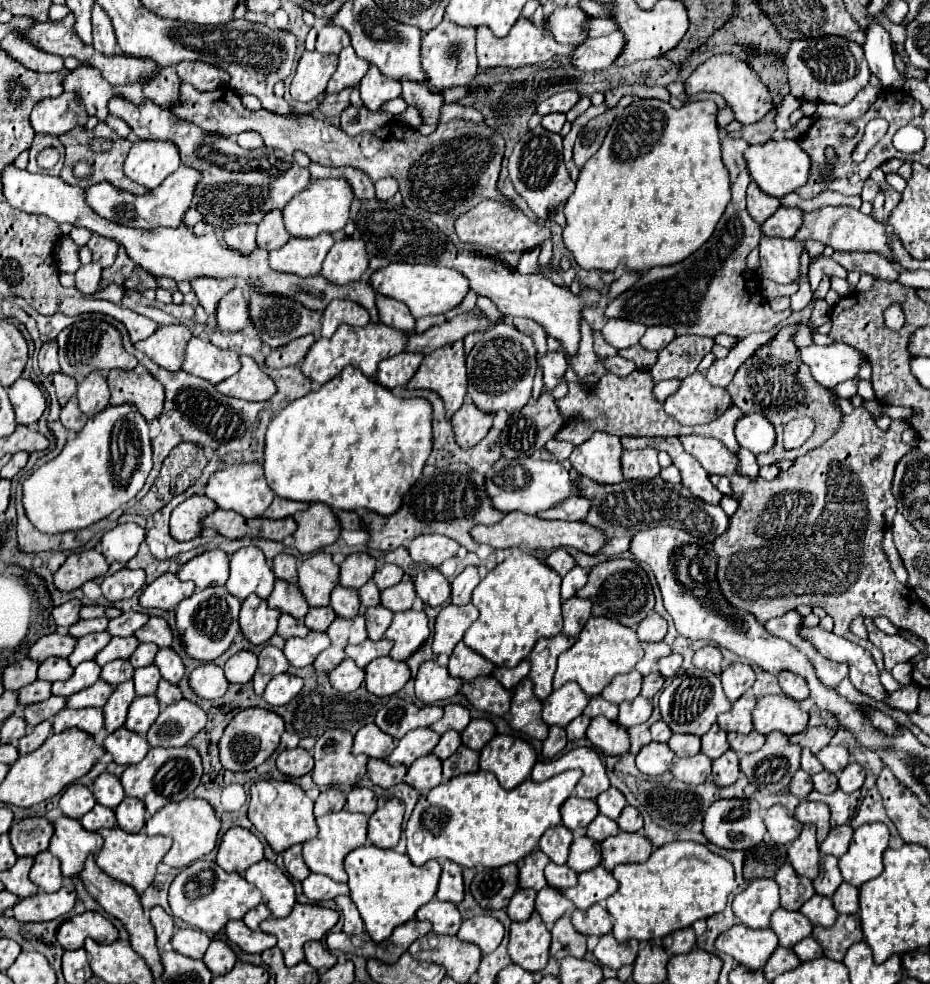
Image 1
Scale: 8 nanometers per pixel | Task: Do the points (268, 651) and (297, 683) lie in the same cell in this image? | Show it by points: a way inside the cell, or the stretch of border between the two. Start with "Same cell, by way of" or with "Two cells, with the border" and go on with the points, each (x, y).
Two cells, with the border (263, 695), (263, 692), (265, 691), (267, 684), (269, 684), (269, 682), (275, 676), (277, 676), (277, 674), (287, 672)

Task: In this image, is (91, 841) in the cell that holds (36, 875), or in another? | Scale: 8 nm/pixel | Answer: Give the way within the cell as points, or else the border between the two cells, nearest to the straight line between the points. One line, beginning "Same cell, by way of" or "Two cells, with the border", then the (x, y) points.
Two cells, with the border (49, 849), (49, 852), (52, 852), (53, 856), (56, 856), (60, 860), (61, 870), (65, 878)

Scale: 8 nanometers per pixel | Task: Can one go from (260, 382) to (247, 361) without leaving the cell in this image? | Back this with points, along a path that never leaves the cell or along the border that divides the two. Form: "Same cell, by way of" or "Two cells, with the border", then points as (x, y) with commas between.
Same cell, by way of (255, 372)

